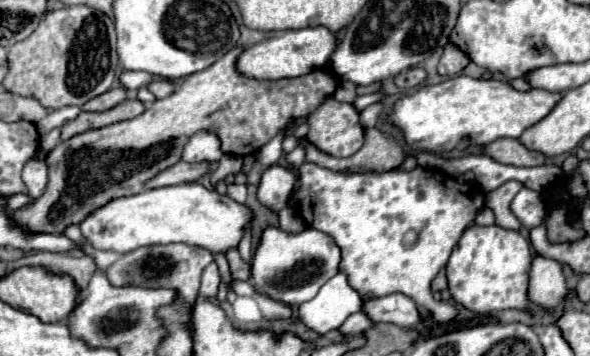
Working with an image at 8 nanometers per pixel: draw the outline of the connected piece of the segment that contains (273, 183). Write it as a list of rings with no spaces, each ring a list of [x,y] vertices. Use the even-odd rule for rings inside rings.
[[[271,166],[265,170],[265,174],[261,178],[257,198],[265,208],[279,214],[287,206],[293,186],[295,186],[295,176],[291,174],[289,168]]]

